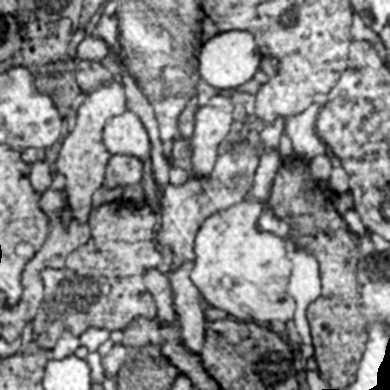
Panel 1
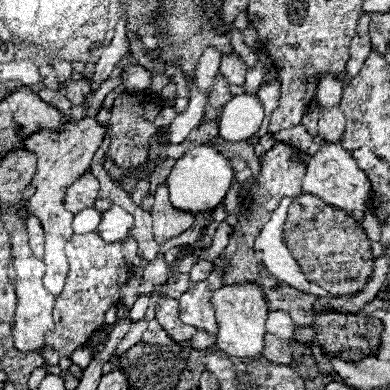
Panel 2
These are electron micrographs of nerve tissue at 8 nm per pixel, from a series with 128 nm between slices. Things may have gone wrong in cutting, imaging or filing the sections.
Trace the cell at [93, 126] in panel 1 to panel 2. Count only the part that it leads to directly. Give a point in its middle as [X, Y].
[83, 193]

